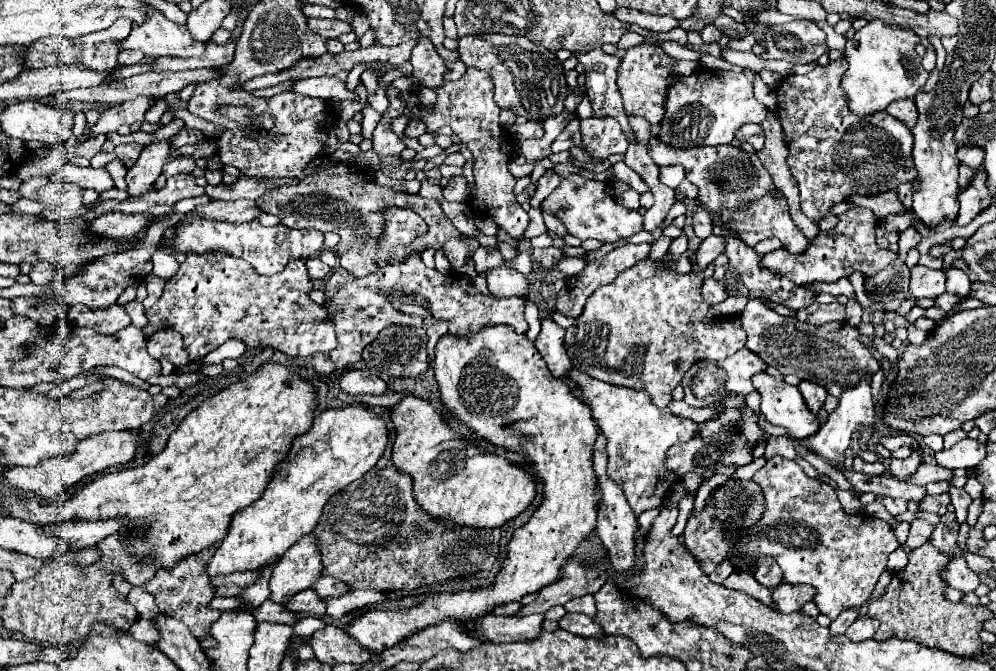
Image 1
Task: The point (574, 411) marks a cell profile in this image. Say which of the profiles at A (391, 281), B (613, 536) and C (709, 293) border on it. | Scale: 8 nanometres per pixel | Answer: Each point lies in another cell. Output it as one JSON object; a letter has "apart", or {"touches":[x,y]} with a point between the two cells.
{"A":{"touches":[485,326]},"B":{"touches":[597,482]},"C":"apart"}

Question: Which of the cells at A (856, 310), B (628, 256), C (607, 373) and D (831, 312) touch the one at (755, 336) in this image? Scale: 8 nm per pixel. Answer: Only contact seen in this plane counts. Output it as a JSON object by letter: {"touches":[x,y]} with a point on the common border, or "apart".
{"A":{"touches":[848,324]},"B":"apart","C":{"touches":[744,330]},"D":{"touches":[818,324]}}

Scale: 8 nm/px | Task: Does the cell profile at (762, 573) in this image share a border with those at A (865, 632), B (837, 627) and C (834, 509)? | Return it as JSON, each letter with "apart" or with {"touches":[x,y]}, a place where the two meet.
{"A":"apart","B":"apart","C":{"touches":[775,561]}}

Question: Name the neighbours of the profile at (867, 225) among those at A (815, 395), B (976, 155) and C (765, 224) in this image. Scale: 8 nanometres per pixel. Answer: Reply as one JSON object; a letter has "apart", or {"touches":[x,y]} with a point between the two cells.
{"A":"apart","B":"apart","C":{"touches":[796,253]}}

